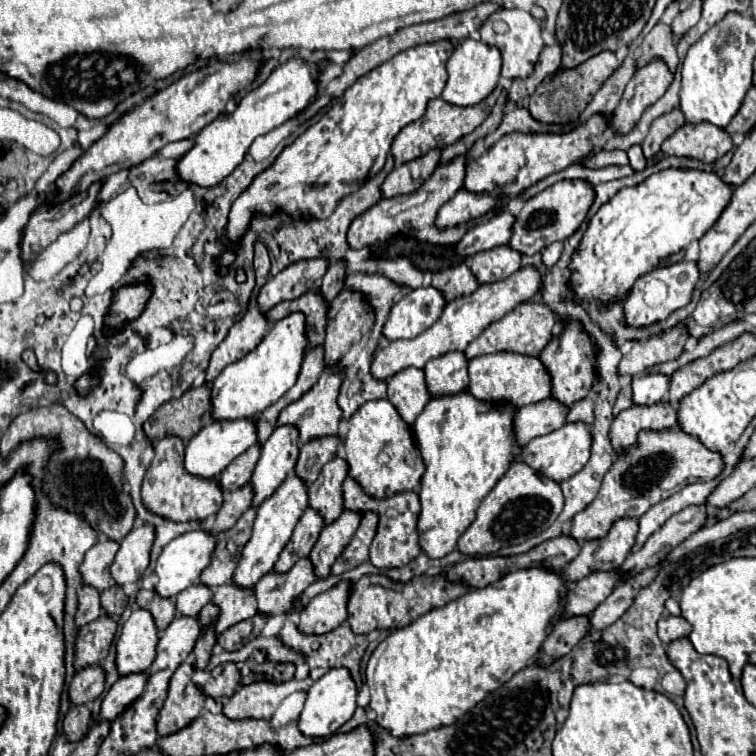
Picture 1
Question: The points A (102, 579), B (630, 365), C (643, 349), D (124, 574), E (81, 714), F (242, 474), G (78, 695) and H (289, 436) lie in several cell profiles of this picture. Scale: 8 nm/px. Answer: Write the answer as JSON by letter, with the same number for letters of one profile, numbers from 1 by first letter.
{"A":1,"B":2,"C":2,"D":3,"E":4,"F":5,"G":6,"H":7}

